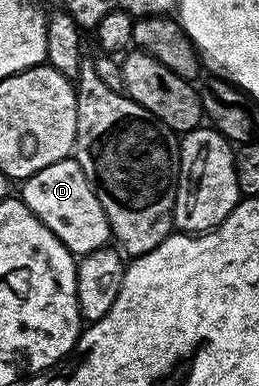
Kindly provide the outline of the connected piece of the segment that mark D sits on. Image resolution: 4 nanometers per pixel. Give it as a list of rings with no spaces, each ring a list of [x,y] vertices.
[[[76,159],[50,162],[46,170],[38,170],[38,174],[23,181],[19,188],[19,199],[68,247],[69,252],[81,257],[99,248],[109,247],[112,227],[106,218],[106,210],[102,210],[98,194],[94,194]]]

